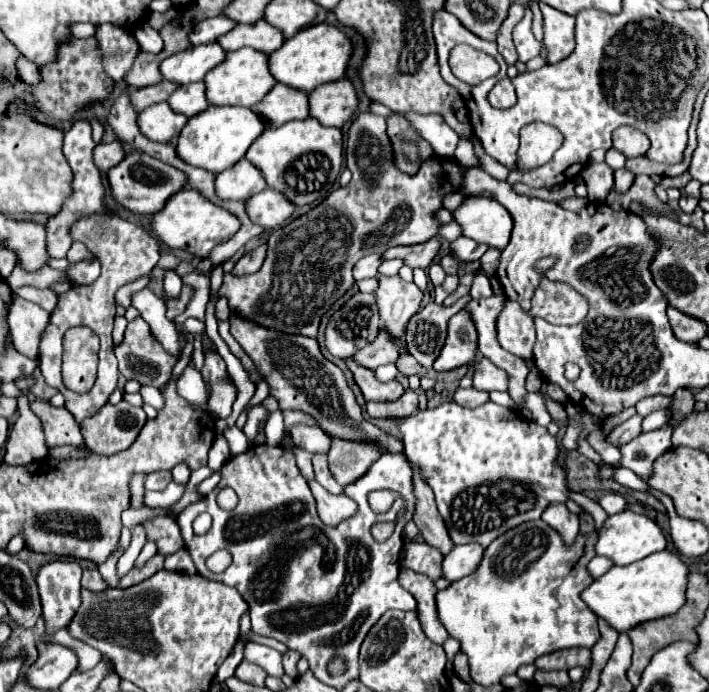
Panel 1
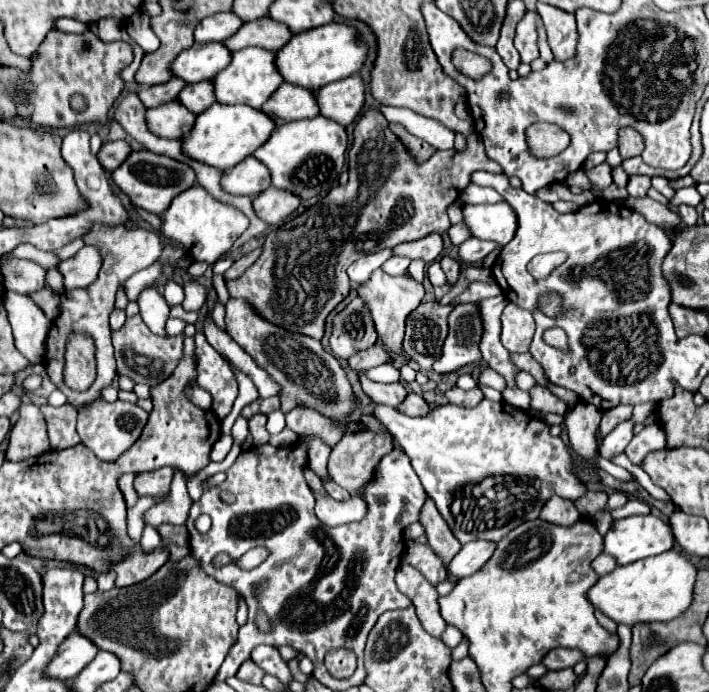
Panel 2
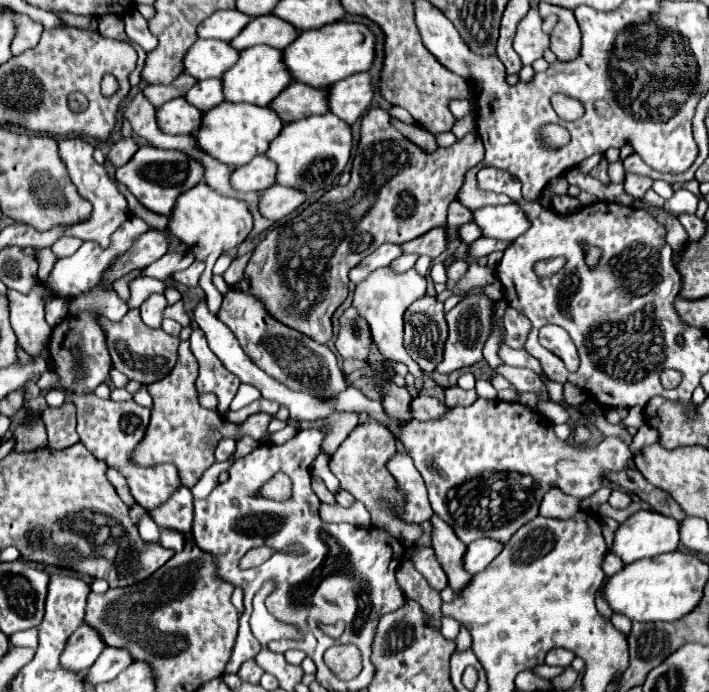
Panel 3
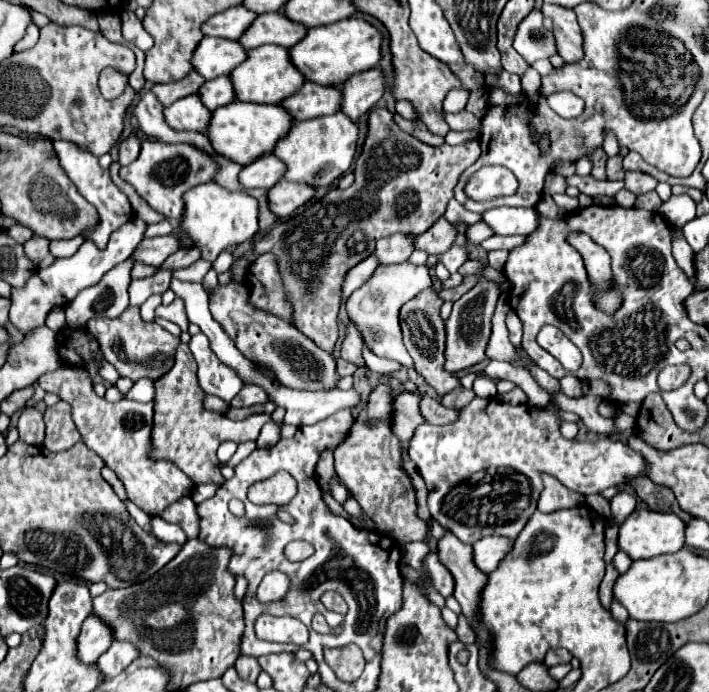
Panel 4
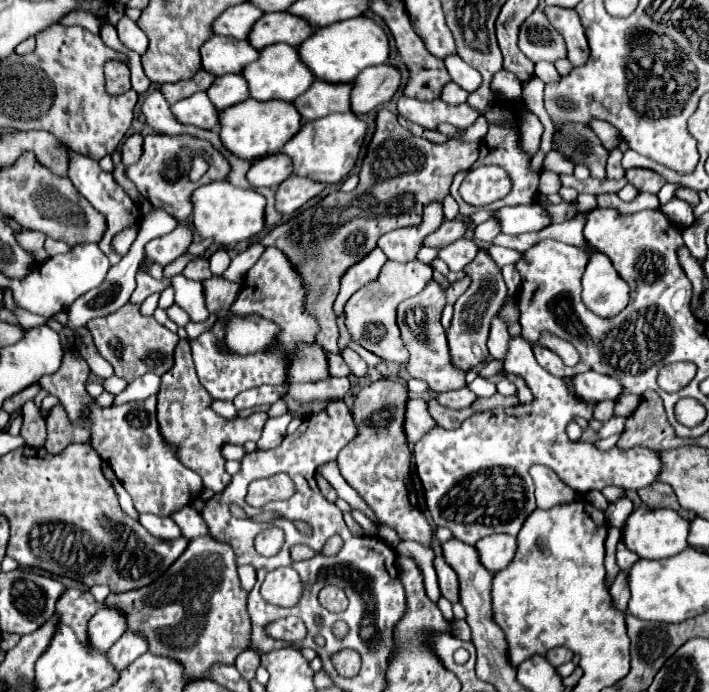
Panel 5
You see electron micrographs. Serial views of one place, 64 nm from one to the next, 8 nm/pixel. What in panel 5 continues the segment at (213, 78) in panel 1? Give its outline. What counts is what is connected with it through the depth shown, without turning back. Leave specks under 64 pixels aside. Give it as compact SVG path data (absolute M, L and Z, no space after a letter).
M272 44L262 50L258 50L258 60L248 64L240 72L248 84L248 94L254 100L266 102L266 100L286 100L292 102L296 96L300 96L308 86L312 84L314 76L312 72L302 64L298 58L298 48L288 46L288 44Z

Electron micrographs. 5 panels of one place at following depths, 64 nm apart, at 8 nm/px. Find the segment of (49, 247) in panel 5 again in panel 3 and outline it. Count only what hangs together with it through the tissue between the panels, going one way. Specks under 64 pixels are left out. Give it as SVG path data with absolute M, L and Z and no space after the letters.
M66 238L66 240L58 240L58 242L52 246L52 252L54 252L58 258L64 258L64 256L72 256L80 246L82 246L82 240L80 240L80 238Z

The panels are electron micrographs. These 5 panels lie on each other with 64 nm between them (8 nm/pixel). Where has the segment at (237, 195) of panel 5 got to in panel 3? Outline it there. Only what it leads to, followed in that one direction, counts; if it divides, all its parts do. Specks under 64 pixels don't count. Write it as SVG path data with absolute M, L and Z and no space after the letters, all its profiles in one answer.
M200 182L194 188L190 188L188 192L178 196L178 200L172 208L172 214L168 218L166 230L172 236L176 236L178 240L182 240L188 248L196 246L196 252L194 252L196 260L206 262L206 278L200 280L200 286L206 292L206 304L210 308L210 312L218 316L218 312L222 308L222 296L212 286L212 266L224 252L228 252L228 250L236 248L240 242L244 242L244 238L252 230L252 216L248 212L248 206L240 200L224 198L218 192L214 192L208 184Z

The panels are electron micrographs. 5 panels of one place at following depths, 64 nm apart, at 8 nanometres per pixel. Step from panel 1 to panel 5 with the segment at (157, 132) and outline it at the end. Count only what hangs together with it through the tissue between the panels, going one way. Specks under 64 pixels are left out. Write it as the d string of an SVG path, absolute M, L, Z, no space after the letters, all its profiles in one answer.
M196 92L172 106L172 114L178 122L204 130L216 130L216 108L212 108L206 92Z

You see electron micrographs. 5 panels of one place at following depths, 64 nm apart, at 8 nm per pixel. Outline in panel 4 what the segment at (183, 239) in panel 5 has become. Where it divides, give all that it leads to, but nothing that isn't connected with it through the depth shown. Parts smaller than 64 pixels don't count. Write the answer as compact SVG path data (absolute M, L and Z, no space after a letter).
M168 234L168 236L154 236L154 238L146 238L138 244L138 248L132 252L132 260L134 262L142 262L148 266L158 266L160 262L164 262L166 256L170 256L172 252L178 250L178 238Z

